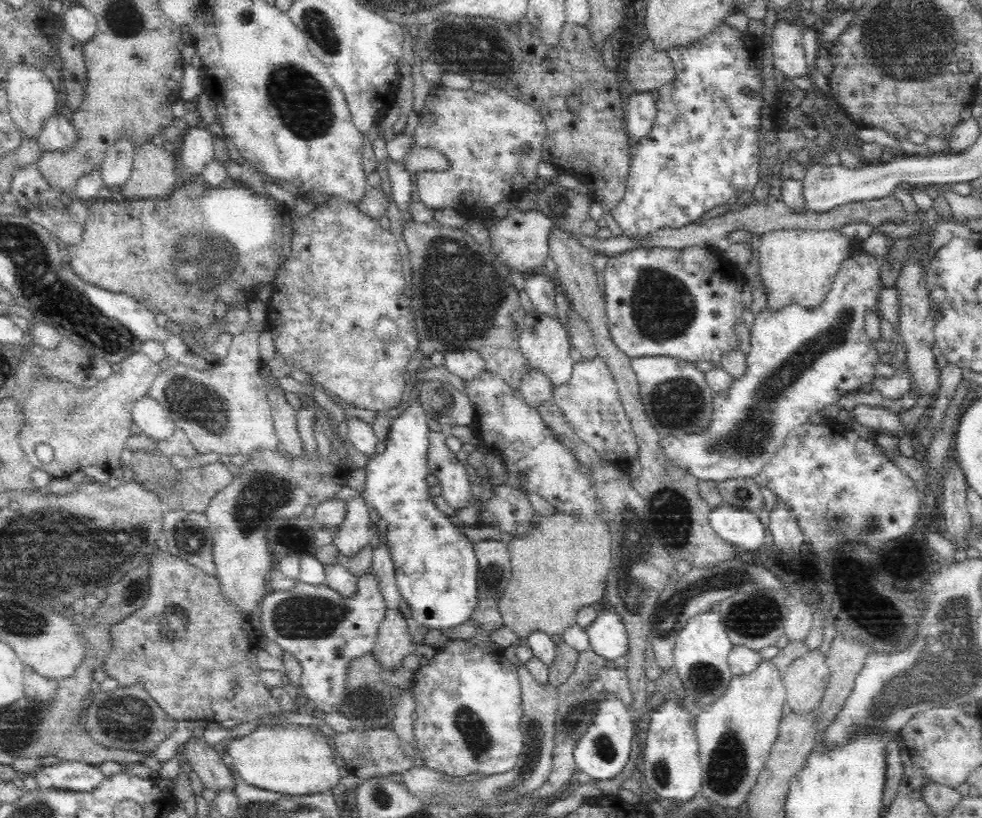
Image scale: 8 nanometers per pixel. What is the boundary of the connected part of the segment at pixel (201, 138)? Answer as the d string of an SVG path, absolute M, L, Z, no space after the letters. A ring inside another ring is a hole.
M202 124L187 129L182 151L179 153L186 171L198 177L204 164L208 164L215 158L215 144L213 141L215 137Z

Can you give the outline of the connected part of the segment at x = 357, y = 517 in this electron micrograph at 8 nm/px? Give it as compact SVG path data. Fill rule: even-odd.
M362 498L349 499L350 510L344 524L333 529L333 544L344 560L355 559L358 551L369 542L373 526L366 504Z

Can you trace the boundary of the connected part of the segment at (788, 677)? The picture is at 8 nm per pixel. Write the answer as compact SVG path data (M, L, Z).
M817 650L794 658L784 668L787 703L794 712L808 712L823 698L829 683L825 658Z

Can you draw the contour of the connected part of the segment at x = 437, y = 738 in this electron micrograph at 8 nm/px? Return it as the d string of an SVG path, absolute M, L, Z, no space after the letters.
M474 637L472 638L448 638L442 647L434 648L434 654L428 658L426 664L422 664L412 674L410 687L415 694L415 712L412 722L412 738L417 750L417 759L424 767L432 769L437 773L463 777L467 774L500 774L507 773L515 767L520 751L523 749L523 731L520 730L519 720L520 710L520 685L517 675L517 666L508 660L502 647L492 648L492 646L480 646Z

